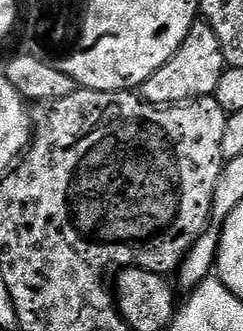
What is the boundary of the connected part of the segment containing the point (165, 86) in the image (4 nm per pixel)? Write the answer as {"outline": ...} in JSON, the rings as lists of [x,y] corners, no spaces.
{"outline":[[[197,21],[192,24],[190,33],[186,33],[186,41],[145,81],[140,84],[138,94],[146,103],[153,105],[183,105],[205,97],[215,96],[218,81],[226,70],[222,45],[218,45],[218,33],[209,23]]]}

